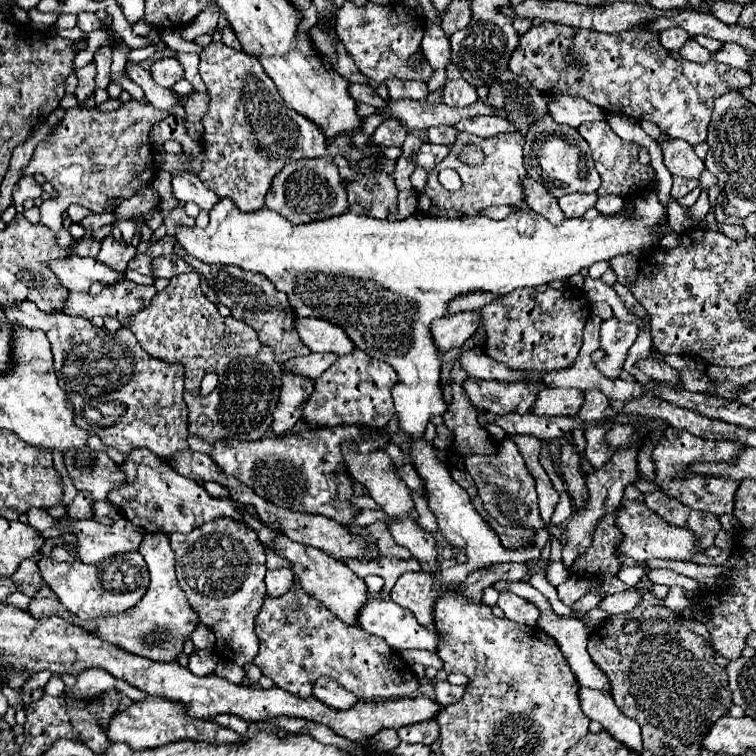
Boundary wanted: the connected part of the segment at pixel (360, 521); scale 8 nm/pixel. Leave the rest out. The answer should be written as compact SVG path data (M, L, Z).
M362 509L360 513L356 513L356 515L354 515L352 523L354 523L354 525L360 525L360 527L366 527L366 525L370 525L370 523L378 521L378 519L386 521L386 515L384 515L384 513L380 513L380 511L370 511L370 509Z

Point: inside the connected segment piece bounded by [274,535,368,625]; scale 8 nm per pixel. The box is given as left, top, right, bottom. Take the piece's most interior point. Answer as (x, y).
(333, 582)

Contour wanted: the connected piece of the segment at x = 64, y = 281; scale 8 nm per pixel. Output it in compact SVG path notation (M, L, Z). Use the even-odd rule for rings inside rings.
M80 255L54 259L48 263L48 269L58 277L60 285L64 285L68 291L88 291L94 281L104 281L106 285L110 285L118 279L124 279L122 273L106 269L106 265L102 265L94 257Z

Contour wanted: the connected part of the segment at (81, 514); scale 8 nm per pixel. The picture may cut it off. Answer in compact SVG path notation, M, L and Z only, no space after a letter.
M80 491L66 509L68 509L68 517L72 517L72 519L92 519L92 497L90 497L90 493Z

